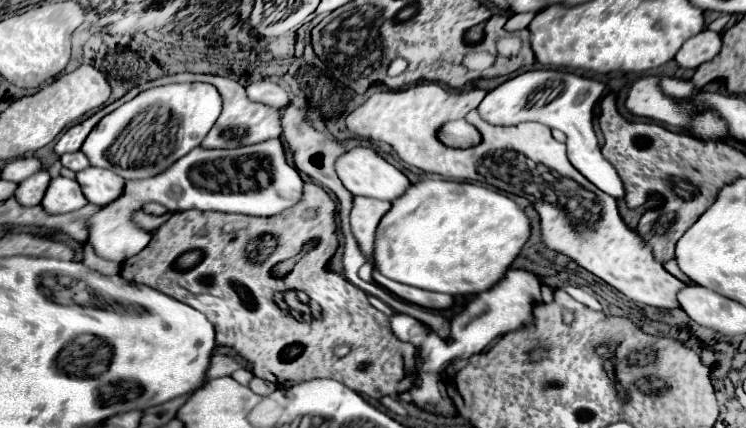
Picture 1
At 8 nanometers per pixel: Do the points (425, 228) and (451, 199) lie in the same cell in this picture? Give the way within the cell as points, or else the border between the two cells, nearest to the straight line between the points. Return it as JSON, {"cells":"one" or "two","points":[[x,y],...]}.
{"cells":"one","points":[[439,210]]}

